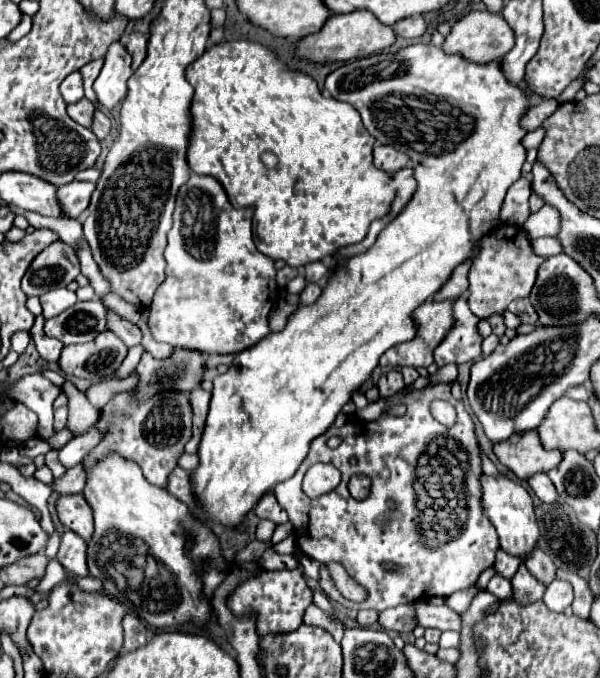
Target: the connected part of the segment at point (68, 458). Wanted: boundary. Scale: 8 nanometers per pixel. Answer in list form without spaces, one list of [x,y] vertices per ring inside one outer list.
[[[97,424],[89,426],[87,432],[77,434],[69,444],[65,444],[59,450],[59,460],[65,468],[73,468],[77,464],[81,464],[81,460],[103,440],[101,430],[97,430]]]

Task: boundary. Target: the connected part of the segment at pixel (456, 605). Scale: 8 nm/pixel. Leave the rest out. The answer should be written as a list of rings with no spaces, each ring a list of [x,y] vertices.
[[[471,586],[471,588],[467,588],[467,590],[461,590],[461,592],[455,592],[455,594],[451,594],[451,596],[447,596],[445,598],[445,604],[451,608],[451,610],[455,610],[455,612],[465,612],[465,608],[469,608],[469,604],[471,604],[471,600],[473,600],[473,596],[479,592],[479,588],[477,586]]]

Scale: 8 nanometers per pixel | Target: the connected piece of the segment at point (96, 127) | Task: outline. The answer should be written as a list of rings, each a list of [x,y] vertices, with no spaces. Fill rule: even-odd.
[[[95,110],[91,130],[93,130],[93,134],[95,134],[99,140],[103,140],[103,138],[109,134],[109,130],[111,130],[111,122],[109,122],[109,118],[107,118],[101,110]]]

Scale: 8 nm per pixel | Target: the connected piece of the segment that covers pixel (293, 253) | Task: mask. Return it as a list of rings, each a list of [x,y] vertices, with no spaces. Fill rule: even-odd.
[[[233,40],[213,44],[187,66],[185,76],[195,86],[187,164],[195,174],[217,178],[235,208],[255,206],[255,244],[269,258],[281,258],[297,268],[331,258],[341,246],[361,242],[369,222],[389,210],[393,180],[387,172],[373,166],[375,138],[361,126],[361,116],[353,106],[325,98],[309,74],[289,70],[261,42]],[[263,152],[273,152],[277,166],[267,168],[261,162]]]

